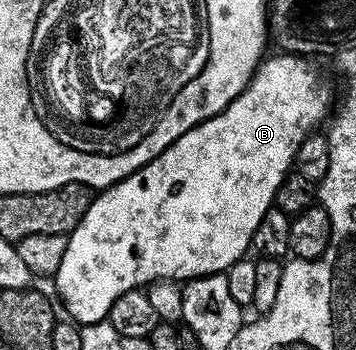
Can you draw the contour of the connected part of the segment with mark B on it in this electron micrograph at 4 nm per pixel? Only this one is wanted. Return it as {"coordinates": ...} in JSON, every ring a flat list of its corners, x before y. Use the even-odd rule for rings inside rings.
{"coordinates":[[277,52,266,57,253,73,253,79,249,82,249,87,240,94,227,108,219,111,214,118,208,118,206,122,199,123,195,128,183,132,179,140,175,140,168,146,158,158,152,158,143,168,139,168,131,176,127,176,122,182,108,187,96,195,93,203,87,208,83,220,75,227,72,234,68,235,69,243,67,252,63,252,63,264,59,264,55,275,57,282,57,294,65,301,65,310,72,321,82,327,90,326,96,322,104,322,109,317,109,309,123,292,131,292,148,287,151,282,167,282,170,280,188,280,191,278,202,278,208,274,220,274,229,269,231,264,235,264,240,258,246,257,250,253,255,228,259,228,259,220,268,210,274,209,277,189,279,184,283,184,285,175,293,170,293,157,299,152,299,144,314,133,315,128,321,121,326,121,329,110,329,86,317,75,317,70,312,66,310,59,305,56,298,56,293,52]]}

